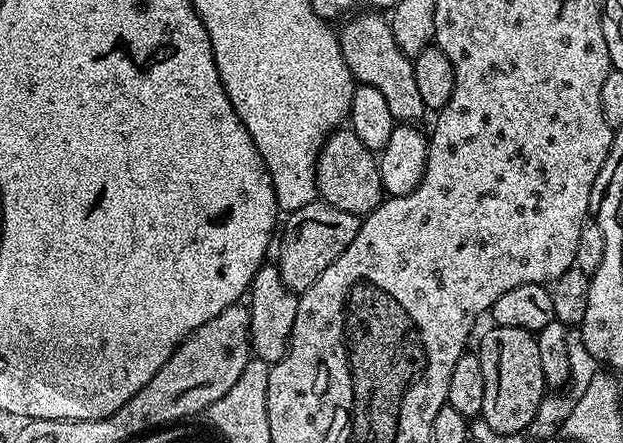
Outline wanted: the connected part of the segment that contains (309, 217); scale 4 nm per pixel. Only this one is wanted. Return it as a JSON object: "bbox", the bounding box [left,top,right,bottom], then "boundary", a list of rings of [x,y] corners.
{"bbox":[278,201,362,293],"boundary":[[[323,201],[302,205],[302,209],[291,212],[285,219],[288,220],[285,223],[283,220],[282,230],[278,235],[278,266],[282,281],[291,291],[297,293],[310,289],[310,285],[314,285],[314,281],[322,277],[328,266],[344,252],[346,245],[350,245],[350,241],[358,237],[358,229],[362,222],[361,216],[336,209]]]}

